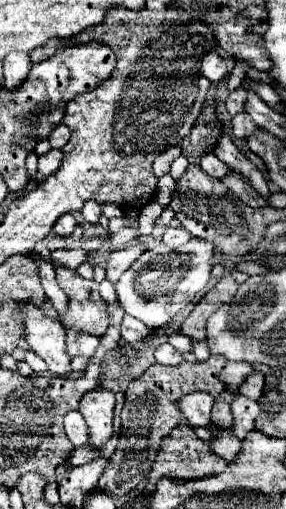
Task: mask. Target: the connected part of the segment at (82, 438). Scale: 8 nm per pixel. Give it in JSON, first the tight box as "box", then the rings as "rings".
{"box":[64,411,88,447],"rings":[[[78,411],[68,413],[68,415],[64,417],[64,429],[66,429],[68,439],[70,439],[76,447],[88,443],[88,425],[86,425],[84,417],[82,417]]]}

